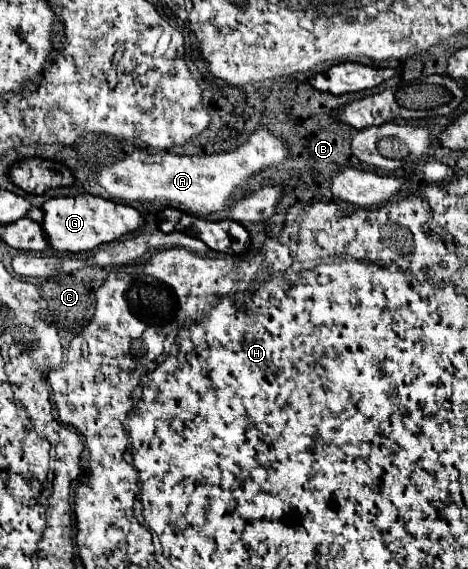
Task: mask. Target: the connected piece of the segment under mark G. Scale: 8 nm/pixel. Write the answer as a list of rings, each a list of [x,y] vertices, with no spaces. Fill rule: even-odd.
[[[91,194],[51,198],[41,206],[41,210],[43,210],[41,228],[49,238],[49,246],[53,250],[65,250],[65,252],[87,252],[97,248],[99,244],[113,242],[123,234],[135,232],[139,226],[143,226],[143,218],[135,208]]]

